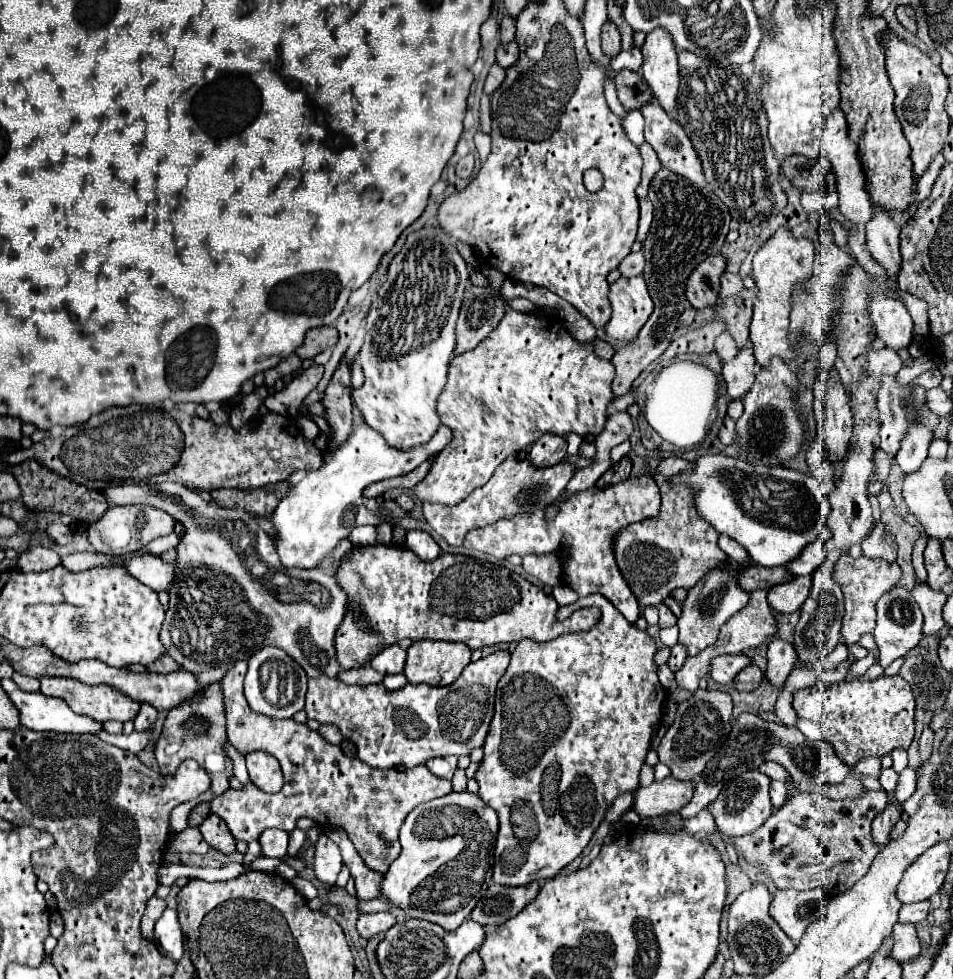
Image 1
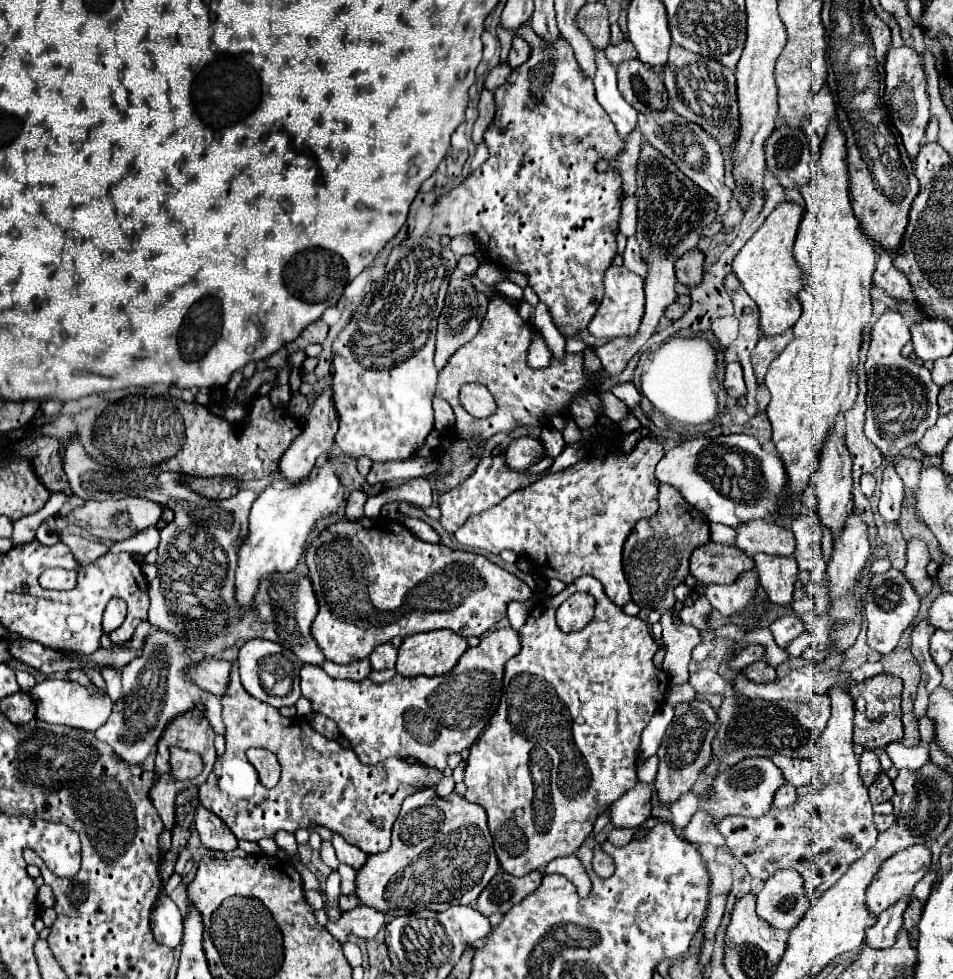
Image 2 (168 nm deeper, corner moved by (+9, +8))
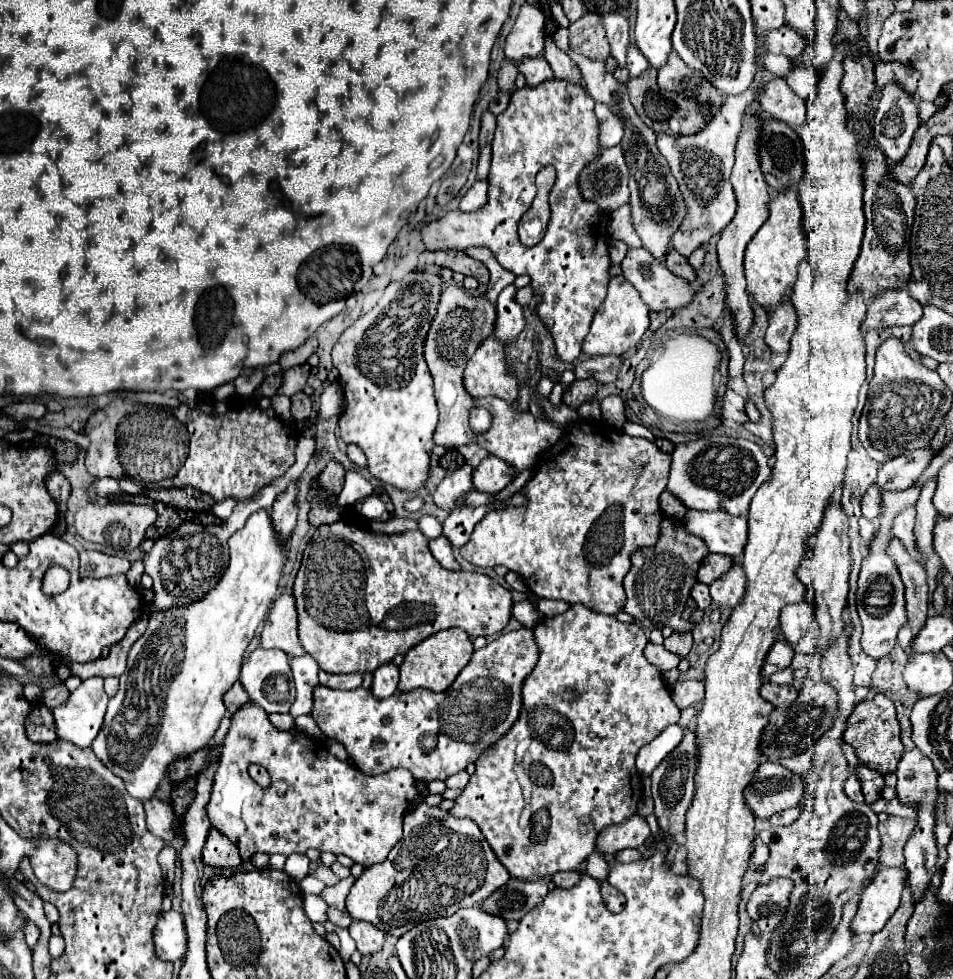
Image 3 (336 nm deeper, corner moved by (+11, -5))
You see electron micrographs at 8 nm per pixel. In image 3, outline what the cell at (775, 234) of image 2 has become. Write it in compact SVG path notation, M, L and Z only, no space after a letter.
M789 188L789 192L779 192L777 198L769 200L769 218L753 236L745 252L745 278L747 278L747 294L765 308L767 312L777 310L785 296L793 292L793 286L799 280L799 270L805 260L805 232L801 232L801 202L797 200L797 192Z

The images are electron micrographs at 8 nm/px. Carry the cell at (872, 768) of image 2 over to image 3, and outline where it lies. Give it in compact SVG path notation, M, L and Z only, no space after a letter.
M851 774L845 782L845 794L855 800L855 802L863 802L863 792L861 792L861 782L857 778L857 774Z

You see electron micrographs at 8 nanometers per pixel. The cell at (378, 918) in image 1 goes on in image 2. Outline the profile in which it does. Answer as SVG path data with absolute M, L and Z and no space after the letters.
M359 905L353 911L347 911L341 915L337 923L327 923L325 929L339 941L347 943L349 935L371 939L379 933L379 929L385 925L385 915L377 909L371 909L367 905Z

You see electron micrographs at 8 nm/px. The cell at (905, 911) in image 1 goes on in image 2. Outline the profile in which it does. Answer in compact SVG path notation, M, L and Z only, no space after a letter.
M911 899L911 903L909 903L907 911L903 913L903 929L911 931L911 929L913 929L913 927L919 923L919 915L921 915L921 909L923 909L921 901L919 901L919 899Z

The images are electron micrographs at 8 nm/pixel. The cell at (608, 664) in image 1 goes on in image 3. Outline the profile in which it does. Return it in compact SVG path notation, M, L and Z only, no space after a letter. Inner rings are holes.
M571 604L569 612L557 614L553 618L541 618L539 624L533 630L533 636L537 640L539 660L537 660L533 672L523 680L519 718L515 720L513 728L505 736L501 736L495 744L491 744L489 748L485 748L485 752L481 752L481 756L475 760L475 772L469 778L467 786L463 788L461 796L455 800L455 808L451 810L451 814L457 816L457 818L469 818L469 820L477 822L477 826L481 828L483 836L487 838L487 842L493 848L495 856L499 858L499 862L507 868L507 872L513 878L519 878L519 880L551 878L553 874L557 874L561 870L575 870L577 864L581 864L583 860L587 860L587 856L595 850L595 838L597 838L597 834L605 826L615 824L615 822L623 822L629 816L633 816L637 812L637 802L641 798L641 776L639 776L639 772L635 768L635 756L637 756L637 752L639 752L641 746L645 746L647 742L651 742L669 724L675 724L679 720L679 708L671 700L671 690L669 690L667 682L663 680L661 672L655 666L651 666L645 660L645 656L643 656L645 644L649 640L647 640L645 632L635 622L623 624L615 616L593 612L591 608L587 608L583 604ZM527 738L531 740L531 744L525 750L521 766L519 766L519 762L515 758L515 748L517 748L519 742L523 742Z

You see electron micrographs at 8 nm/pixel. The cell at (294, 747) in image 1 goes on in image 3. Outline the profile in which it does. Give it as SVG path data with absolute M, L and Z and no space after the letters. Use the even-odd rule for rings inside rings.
M247 702L233 716L231 726L221 746L221 758L217 772L213 776L211 798L205 806L211 826L237 844L241 860L247 862L253 854L305 854L309 848L319 852L345 854L353 862L363 864L365 868L383 862L389 850L397 844L403 834L403 816L409 812L417 798L415 778L403 768L389 770L381 776L365 776L359 768L349 762L333 756L323 744L299 730L281 732L277 730L263 708ZM249 764L261 764L271 774L271 788L261 790L257 782L247 774Z

